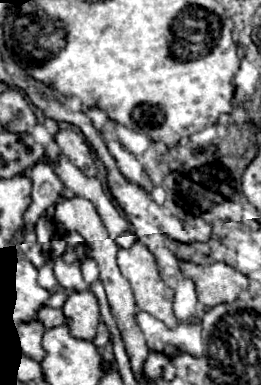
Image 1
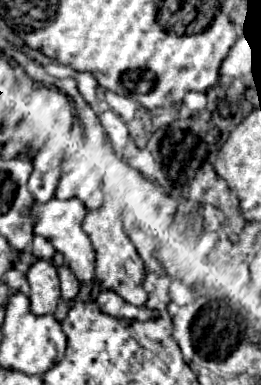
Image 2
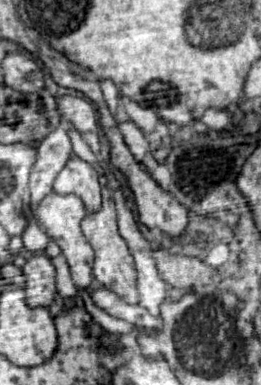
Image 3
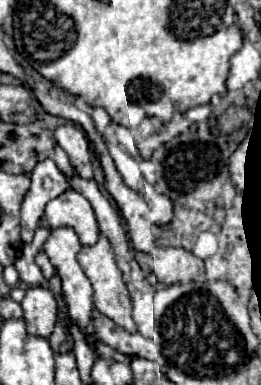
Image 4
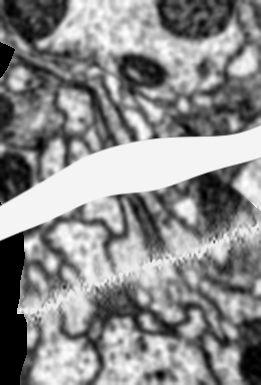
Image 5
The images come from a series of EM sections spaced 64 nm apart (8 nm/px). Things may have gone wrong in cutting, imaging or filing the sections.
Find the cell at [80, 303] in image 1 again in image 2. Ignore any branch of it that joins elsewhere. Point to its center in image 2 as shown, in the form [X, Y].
[44, 286]

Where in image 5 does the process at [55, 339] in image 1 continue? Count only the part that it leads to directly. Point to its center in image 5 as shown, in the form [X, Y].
[63, 365]

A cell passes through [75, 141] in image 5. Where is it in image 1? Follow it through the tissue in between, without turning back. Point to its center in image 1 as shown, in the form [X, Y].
[75, 214]

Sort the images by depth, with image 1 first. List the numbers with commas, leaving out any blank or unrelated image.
1, 4, 3, 2, 5

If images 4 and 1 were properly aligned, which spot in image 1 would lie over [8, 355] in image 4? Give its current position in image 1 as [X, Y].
[50, 361]

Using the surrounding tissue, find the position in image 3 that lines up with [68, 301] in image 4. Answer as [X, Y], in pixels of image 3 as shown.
[74, 270]

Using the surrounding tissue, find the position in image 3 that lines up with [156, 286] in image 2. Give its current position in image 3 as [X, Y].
[147, 288]

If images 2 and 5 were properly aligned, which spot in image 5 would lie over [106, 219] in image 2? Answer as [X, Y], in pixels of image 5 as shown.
[134, 252]

